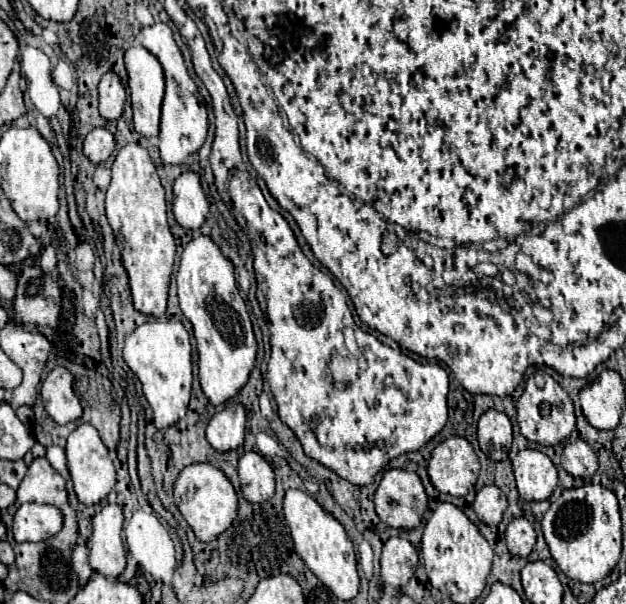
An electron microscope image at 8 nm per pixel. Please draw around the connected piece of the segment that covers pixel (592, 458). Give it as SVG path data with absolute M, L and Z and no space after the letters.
M578 438L568 446L564 446L562 468L574 478L590 478L598 468L596 452L584 440Z

